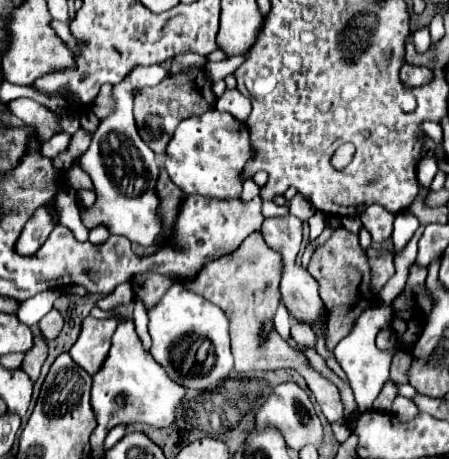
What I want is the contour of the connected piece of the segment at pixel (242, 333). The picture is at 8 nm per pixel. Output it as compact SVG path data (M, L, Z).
M254 232L246 242L234 250L228 256L220 256L218 260L210 262L200 270L194 282L182 282L188 290L194 290L208 302L220 306L230 320L230 336L232 336L232 354L234 354L234 370L236 372L250 372L250 370L276 370L276 368L294 368L298 370L304 380L308 382L308 388L316 396L324 416L328 422L336 422L344 418L344 408L340 400L340 390L322 374L310 368L308 358L300 350L292 350L286 346L286 342L280 338L276 330L270 332L270 338L266 344L260 344L260 332L266 320L272 320L278 308L280 300L280 276L282 276L282 258L274 254L262 242L262 234Z

